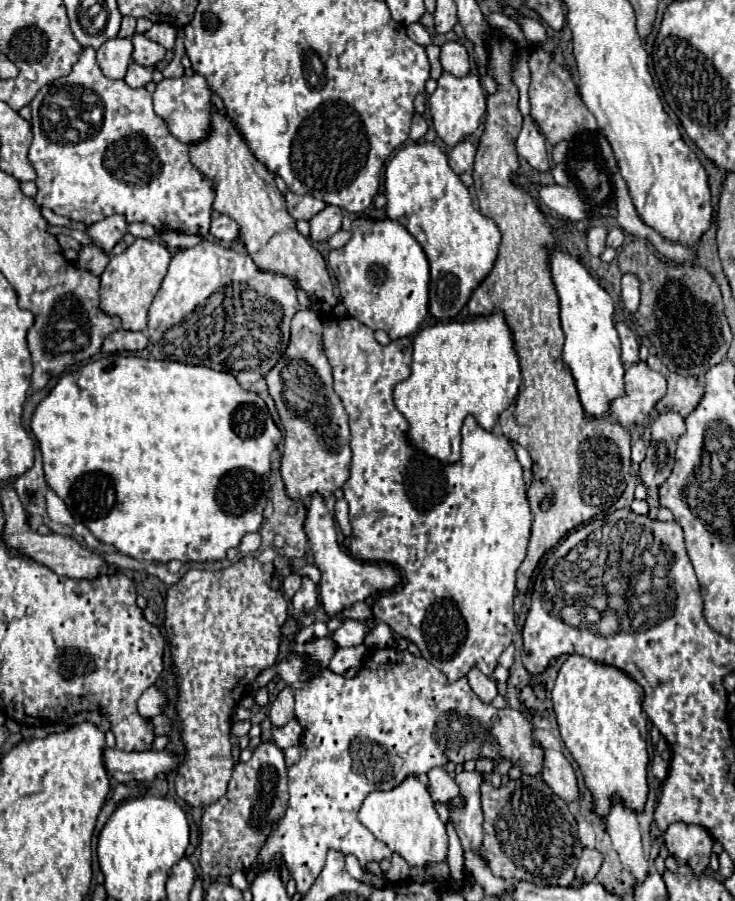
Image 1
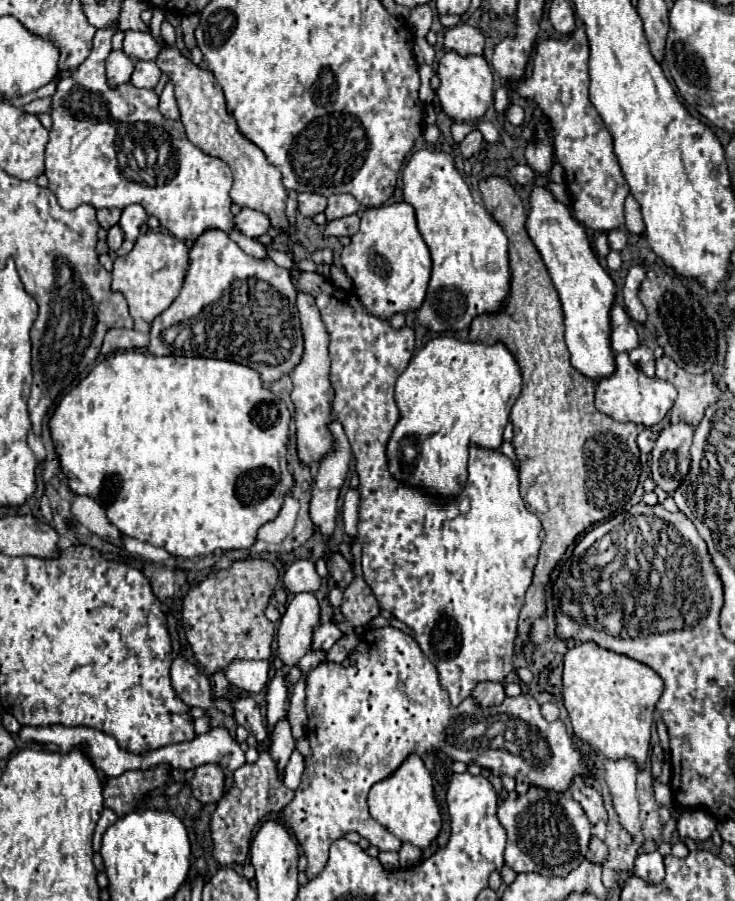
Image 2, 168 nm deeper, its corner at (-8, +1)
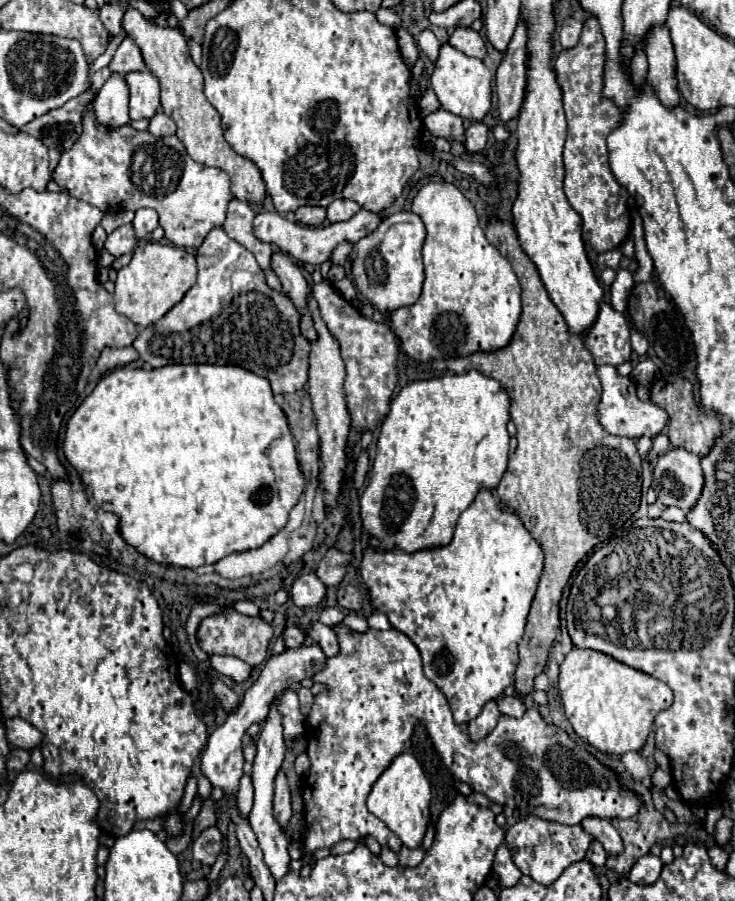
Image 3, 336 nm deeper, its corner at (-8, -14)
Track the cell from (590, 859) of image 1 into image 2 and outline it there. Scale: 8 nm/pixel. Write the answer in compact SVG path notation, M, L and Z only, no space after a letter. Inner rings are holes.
M592 836L592 840L590 840L590 848L588 848L588 856L586 856L590 862L596 862L596 864L602 864L606 858L608 858L608 848L606 848L606 844L600 840L600 838L596 838L596 836Z

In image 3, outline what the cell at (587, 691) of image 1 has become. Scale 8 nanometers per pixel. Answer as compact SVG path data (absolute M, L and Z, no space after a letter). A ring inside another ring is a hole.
M578 647L560 665L558 689L576 735L598 751L616 757L628 751L642 751L654 717L672 705L672 691L666 683L624 663L616 663L616 659L604 653Z

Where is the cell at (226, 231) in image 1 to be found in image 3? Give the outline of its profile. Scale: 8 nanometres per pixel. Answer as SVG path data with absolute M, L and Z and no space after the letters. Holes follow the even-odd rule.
M262 211L256 215L254 219L254 235L264 241L264 243L274 243L276 249L280 249L282 253L294 257L296 261L302 261L302 263L310 263L310 265L322 265L324 261L328 261L328 257L332 255L332 251L348 241L348 243L358 243L362 237L370 235L380 223L380 217L378 215L372 215L370 211L358 211L350 221L344 221L344 223L332 223L328 227L304 227L300 223L290 223L288 219L280 217L278 213L268 213L268 211Z

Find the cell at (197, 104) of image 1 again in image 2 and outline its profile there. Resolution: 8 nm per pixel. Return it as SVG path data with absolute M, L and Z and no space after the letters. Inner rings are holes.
M168 82L166 88L162 90L160 94L160 104L158 104L158 110L164 118L170 118L170 120L178 120L180 118L180 112L176 108L176 100L174 100L174 86Z

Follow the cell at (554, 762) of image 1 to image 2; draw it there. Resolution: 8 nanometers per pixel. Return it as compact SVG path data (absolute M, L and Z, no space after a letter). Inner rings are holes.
M576 776L574 782L570 784L568 792L572 794L572 798L576 802L580 802L580 806L584 808L584 812L592 824L598 824L600 820L608 822L608 814L606 814L606 808L602 804L602 796L586 778Z

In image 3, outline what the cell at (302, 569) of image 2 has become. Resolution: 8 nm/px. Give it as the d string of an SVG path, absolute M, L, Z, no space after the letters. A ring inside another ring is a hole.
M314 573L300 575L294 581L292 591L290 591L290 599L294 601L294 605L302 609L318 605L324 599L324 595L326 595L326 587Z

